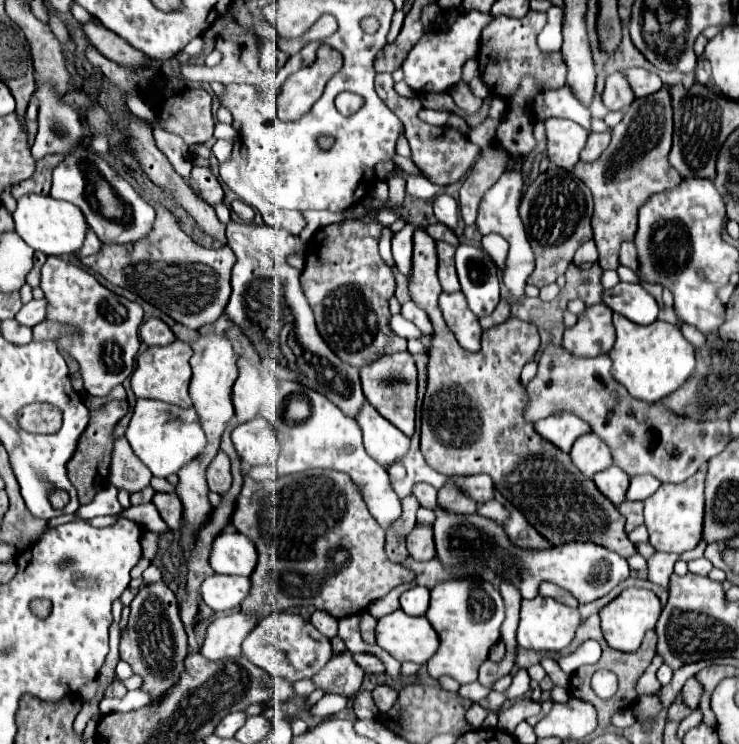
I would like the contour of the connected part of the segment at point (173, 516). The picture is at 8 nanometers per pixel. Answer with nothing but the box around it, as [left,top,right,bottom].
[152,493,182,529]

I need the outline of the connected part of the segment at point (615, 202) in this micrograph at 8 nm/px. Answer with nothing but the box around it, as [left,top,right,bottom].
[574,87,682,269]

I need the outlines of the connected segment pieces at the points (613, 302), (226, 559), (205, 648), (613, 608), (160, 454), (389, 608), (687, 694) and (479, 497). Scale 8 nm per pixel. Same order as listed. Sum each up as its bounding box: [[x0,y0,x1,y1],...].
[[602,283,658,325],[210,533,256,575],[200,609,256,661],[600,587,662,651],[124,399,206,477],[368,585,404,617],[681,676,702,710],[456,475,494,505]]

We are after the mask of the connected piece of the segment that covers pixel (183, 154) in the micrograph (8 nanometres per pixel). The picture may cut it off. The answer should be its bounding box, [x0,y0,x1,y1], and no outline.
[154,127,192,181]

